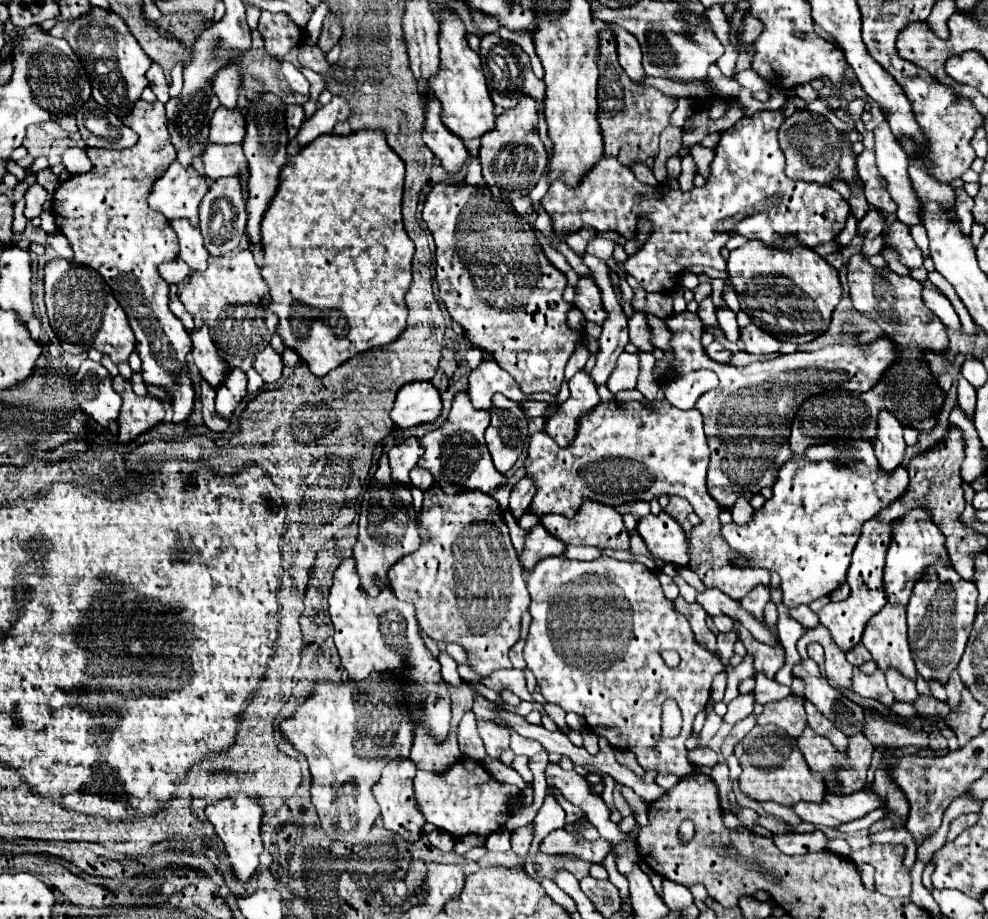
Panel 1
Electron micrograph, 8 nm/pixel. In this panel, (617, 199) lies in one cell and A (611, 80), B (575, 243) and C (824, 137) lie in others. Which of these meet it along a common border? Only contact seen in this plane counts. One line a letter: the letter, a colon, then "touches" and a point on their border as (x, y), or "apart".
A: touches (617, 160)
B: touches (579, 230)
C: touches (785, 164)

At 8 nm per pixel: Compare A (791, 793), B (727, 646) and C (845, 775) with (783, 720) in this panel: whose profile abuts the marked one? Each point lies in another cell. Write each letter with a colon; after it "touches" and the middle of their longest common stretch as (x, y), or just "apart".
A: touches (778, 727)
B: apart
C: touches (801, 732)

